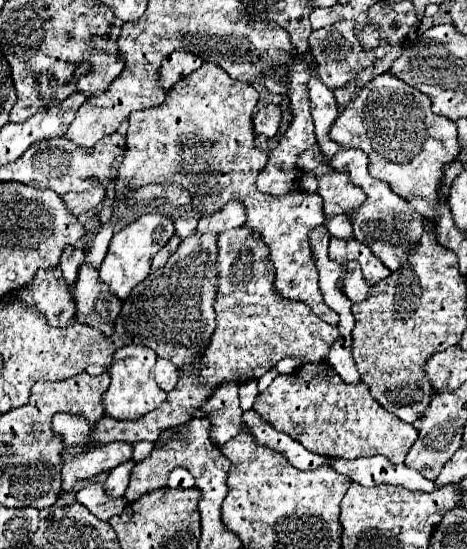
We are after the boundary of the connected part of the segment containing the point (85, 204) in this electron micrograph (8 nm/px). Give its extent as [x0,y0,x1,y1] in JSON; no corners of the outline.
[62,182,106,216]

